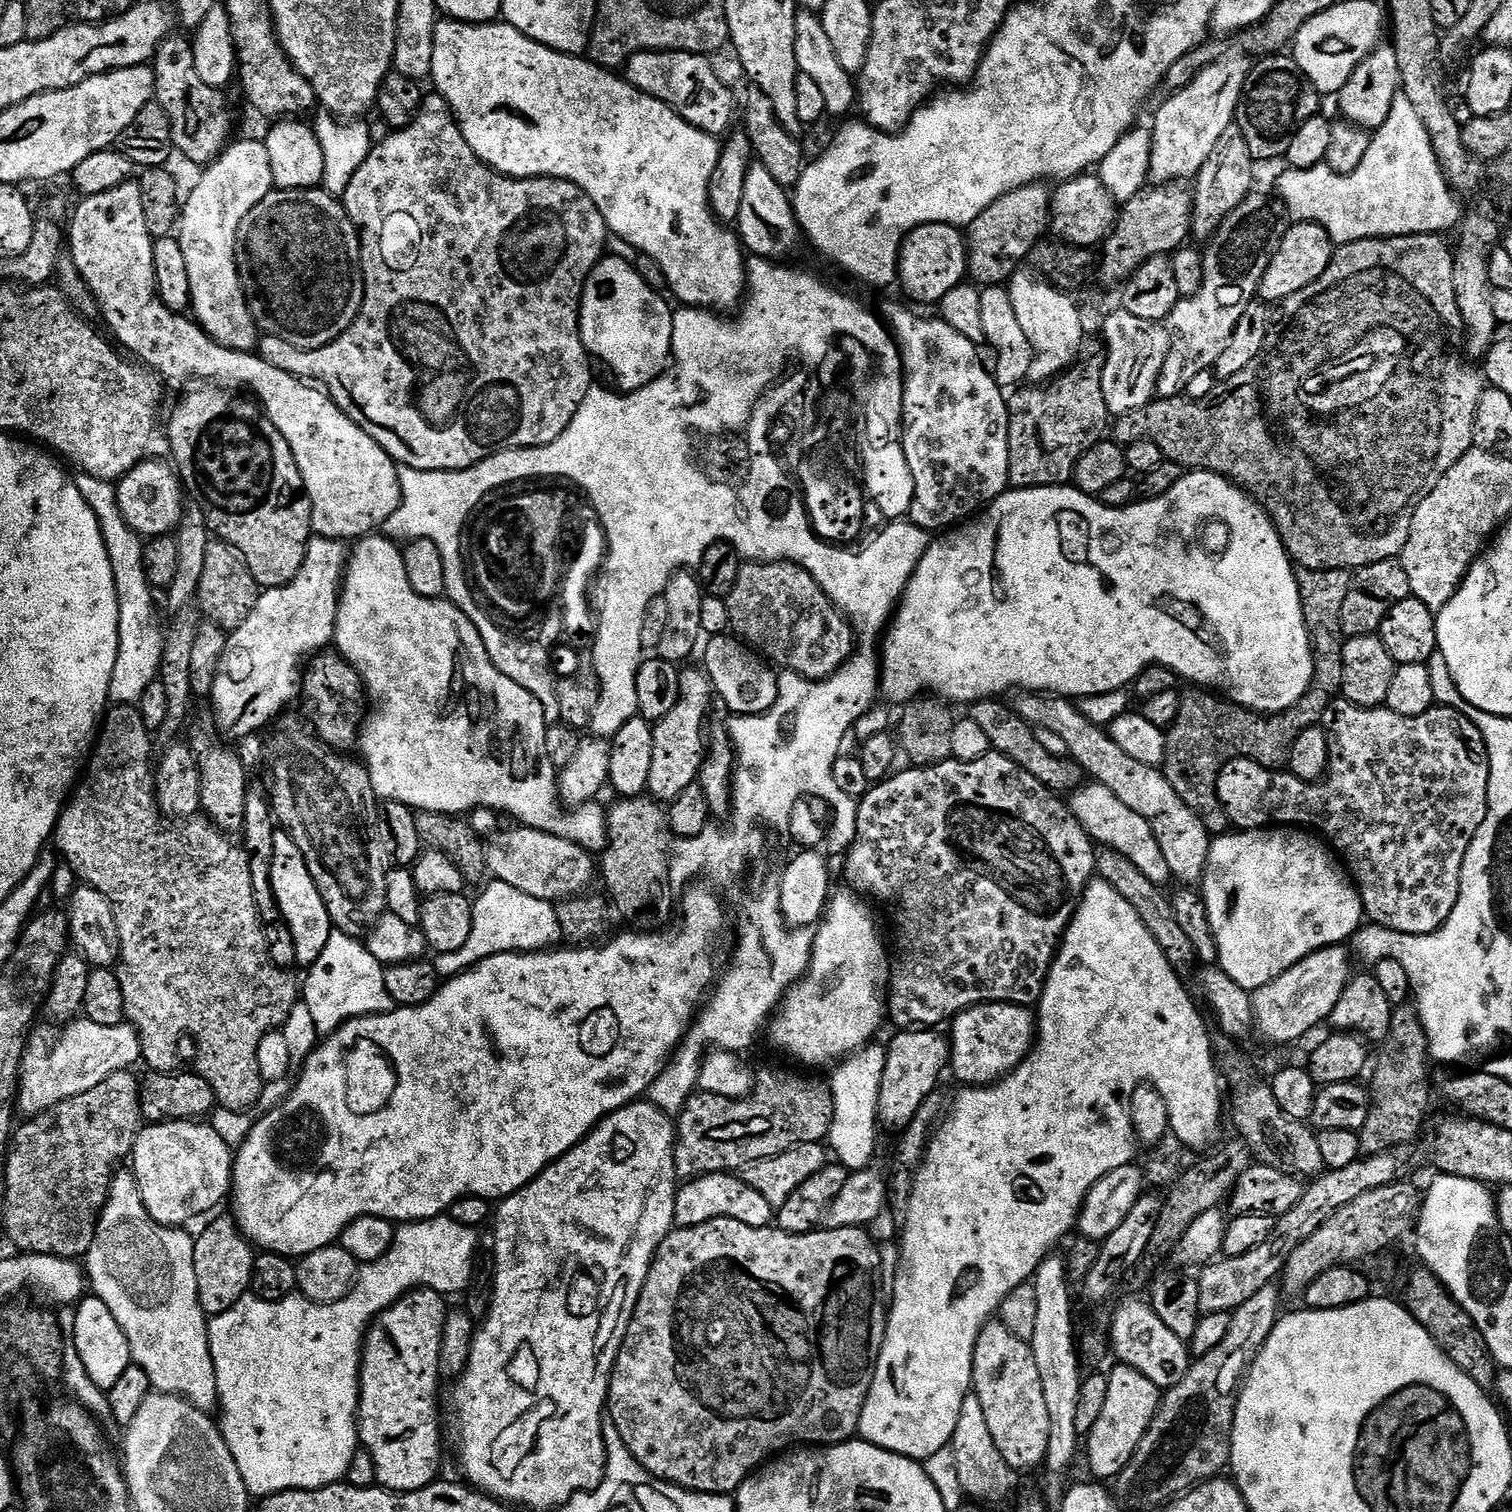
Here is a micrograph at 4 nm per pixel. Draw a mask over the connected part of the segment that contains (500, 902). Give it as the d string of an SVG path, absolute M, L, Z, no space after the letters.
M492 880L486 890L473 901L469 941L462 950L442 952L434 963L441 978L459 976L475 968L488 957L504 952L535 952L555 947L562 939L555 905L514 889L509 883Z

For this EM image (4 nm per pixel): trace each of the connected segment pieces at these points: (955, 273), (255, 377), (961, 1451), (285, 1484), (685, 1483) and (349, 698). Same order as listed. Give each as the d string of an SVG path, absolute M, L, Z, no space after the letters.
M923 224L914 229L913 232L904 240L904 245L900 247L900 258L898 261L898 288L901 288L910 299L911 303L916 304L932 304L932 306L939 305L942 298L946 298L946 294L950 294L950 290L954 290L954 286L965 283L968 276L968 246L966 243L966 236L961 229L956 228L953 224Z
M129 182L122 186L118 186L114 190L106 190L106 194L94 194L93 196L83 197L79 202L81 204L77 206L76 213L72 216L72 229L67 229L66 232L66 242L70 247L70 258L74 262L74 266L77 270L82 274L82 278L88 283L88 289L90 289L93 296L95 296L96 302L100 306L100 316L102 320L108 323L113 334L120 339L121 345L119 344L119 347L121 349L129 348L129 350L133 352L131 355L135 357L137 361L142 360L144 363L149 364L150 367L161 372L168 380L211 382L216 386L227 386L232 390L247 390L251 393L258 401L260 407L264 409L264 413L270 418L270 422L274 422L274 426L278 426L282 438L286 438L286 442L290 442L290 450L294 454L296 465L302 474L304 489L308 491L308 497L312 503L312 530L315 535L325 536L331 540L355 542L369 534L375 533L377 530L383 529L385 522L392 517L394 510L398 510L398 506L404 498L404 494L400 489L400 468L396 461L392 459L392 456L386 454L386 450L383 446L378 442L374 442L374 438L370 438L370 434L366 434L366 430L362 430L357 426L357 424L355 424L354 421L332 401L327 391L321 390L319 387L301 380L299 376L286 374L286 370L278 370L278 366L266 362L259 354L239 352L233 348L222 346L217 340L212 339L212 337L200 327L195 319L189 318L184 314L171 312L167 306L160 301L159 296L156 295L156 275L154 274L154 250L152 249L154 237L150 234L150 230L146 230L146 217L142 215L142 194L140 193L139 183Z
M969 1394L962 1402L958 1426L954 1430L950 1446L954 1450L954 1462L958 1466L958 1482L962 1482L962 1490L969 1501L985 1500L988 1504L996 1504L1015 1490L1017 1469L1010 1467L1006 1458L1002 1458L998 1446L994 1446L990 1426L986 1426L986 1413L982 1411L982 1402L978 1402L974 1394Z
M448 1214L435 1216L433 1220L413 1220L411 1222L404 1222L396 1228L396 1237L392 1243L392 1249L389 1250L385 1256L378 1258L374 1262L370 1262L369 1264L360 1264L360 1275L356 1278L355 1288L352 1289L350 1294L346 1294L346 1298L342 1298L338 1302L334 1302L333 1304L319 1304L318 1302L310 1302L307 1298L305 1298L305 1296L301 1296L299 1294L287 1296L278 1302L270 1302L269 1300L260 1300L257 1296L249 1294L242 1297L232 1309L226 1310L225 1313L218 1314L217 1316L213 1316L209 1319L208 1341L210 1342L210 1354L212 1355L214 1370L216 1371L216 1385L218 1386L218 1412L221 1412L221 1414L224 1415L222 1418L219 1417L218 1423L224 1433L224 1441L226 1441L230 1446L230 1454L234 1454L234 1462L242 1474L242 1482L246 1482L249 1497L263 1498L265 1496L273 1496L279 1492L285 1492L286 1490L314 1490L315 1488L324 1488L328 1484L339 1484L345 1479L345 1477L347 1477L348 1471L350 1470L350 1462L354 1458L354 1454L358 1451L358 1445L360 1444L360 1429L358 1427L358 1417L360 1415L360 1361L364 1355L364 1342L368 1335L368 1330L372 1326L372 1321L375 1320L377 1316L381 1316L381 1314L385 1312L391 1304L398 1302L401 1298L403 1298L407 1292L415 1292L417 1288L433 1288L435 1292L441 1294L449 1294L448 1292L460 1291L463 1293L465 1289L473 1283L471 1280L472 1267L476 1264L476 1235L478 1235L477 1229L467 1228L458 1222L454 1222L451 1215Z
M714 1218L693 1228L676 1228L658 1246L636 1303L630 1326L624 1335L612 1381L608 1387L606 1416L614 1422L624 1445L651 1476L690 1491L732 1494L747 1476L769 1458L793 1446L827 1446L845 1443L860 1431L862 1410L874 1382L876 1363L884 1345L888 1308L880 1305L880 1249L867 1227L829 1228L799 1236L781 1228L751 1228L730 1218Z
M325 650L313 657L302 672L302 696L308 699L308 708L312 711L311 727L323 744L329 744L337 750L352 750L357 747L360 730L366 715L366 689L360 673L335 650Z

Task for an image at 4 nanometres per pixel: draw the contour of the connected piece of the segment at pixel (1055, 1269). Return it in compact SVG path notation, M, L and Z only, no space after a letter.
M1049 1254L1038 1266L1036 1275L1030 1283L1034 1286L1034 1294L1038 1294L1038 1319L1035 1324L1034 1338L1030 1341L1034 1360L1038 1362L1038 1378L1042 1378L1042 1398L1046 1398L1046 1414L1050 1414L1050 1442L1046 1457L1046 1468L1056 1476L1064 1476L1068 1467L1076 1460L1076 1451L1081 1451L1082 1438L1078 1430L1074 1430L1074 1417L1078 1415L1078 1390L1082 1379L1082 1361L1078 1355L1077 1330L1072 1325L1072 1292L1068 1278L1066 1260L1063 1255Z

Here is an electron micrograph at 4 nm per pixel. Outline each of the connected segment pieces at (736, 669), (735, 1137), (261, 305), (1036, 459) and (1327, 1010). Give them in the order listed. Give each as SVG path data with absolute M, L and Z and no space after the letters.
M705 595L702 602L702 630L705 637L716 637L709 644L707 641L703 645L703 671L708 673L708 678L712 681L712 687L719 703L721 700L737 717L751 718L770 710L770 706L774 706L774 702L778 698L778 676L743 640L732 634L720 636L724 631L727 633L729 628L730 610L727 599Z
M784 1068L759 1069L752 1094L742 1100L696 1090L678 1115L677 1177L685 1181L711 1172L735 1173L747 1164L777 1156L799 1144L827 1141L833 1118L831 1087L825 1081L823 1084Z
M276 188L246 218L236 243L241 273L256 279L254 315L265 333L280 336L296 348L321 348L338 338L354 322L364 301L360 265L360 232L335 195L318 188Z
M1099 359L1083 360L1039 386L1017 387L1007 397L1008 483L1012 488L1055 488L1067 485L1072 479L1078 458L1082 458L1085 450L1105 439L1110 428L1110 413L1102 394L1102 364Z
M1344 946L1323 948L1306 958L1302 958L1290 970L1278 974L1266 986L1251 993L1254 1024L1272 1044L1288 1044L1291 1040L1300 1040L1311 1028L1316 1028L1320 1020L1327 1021L1332 1015L1342 990L1346 990L1354 975L1353 957Z

